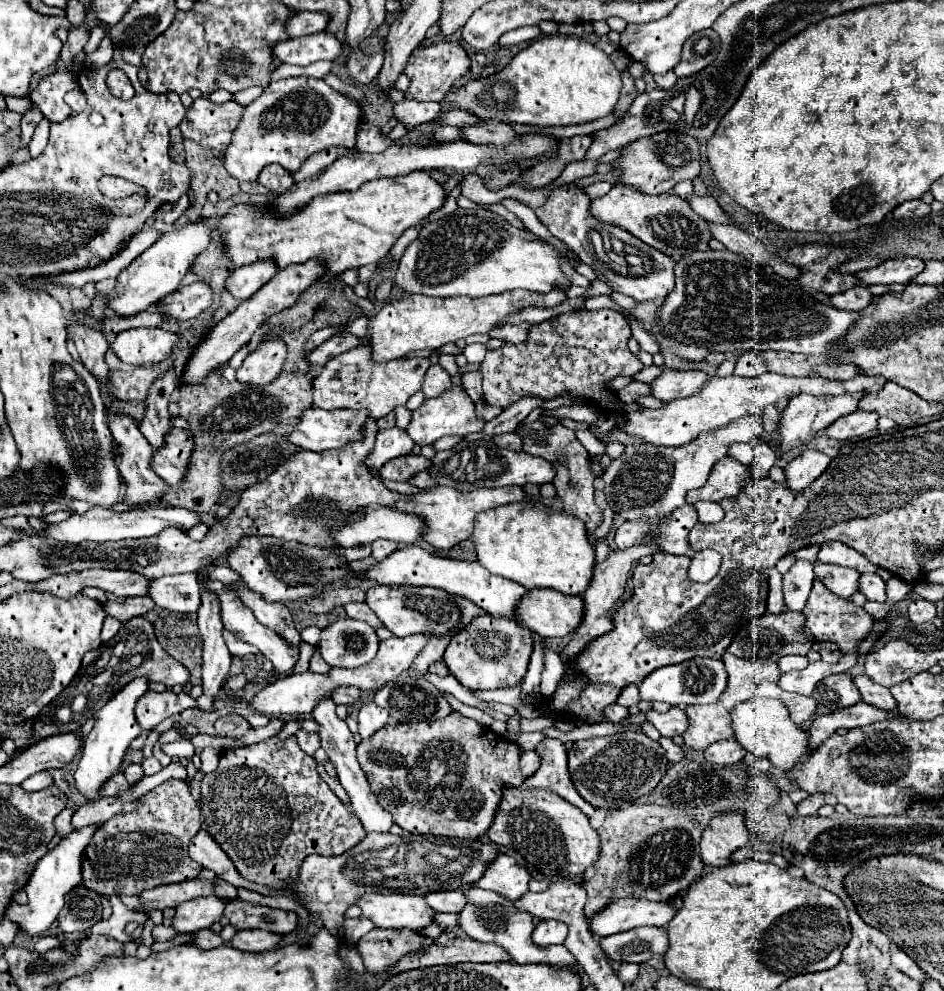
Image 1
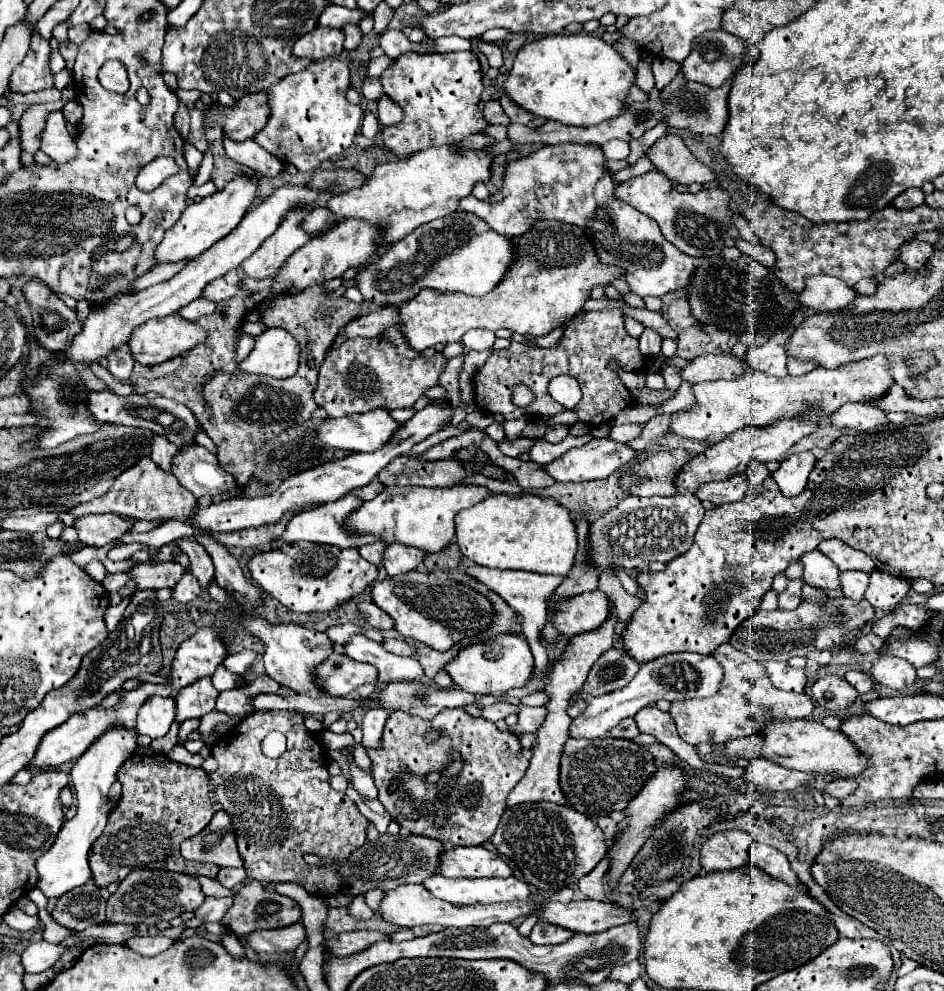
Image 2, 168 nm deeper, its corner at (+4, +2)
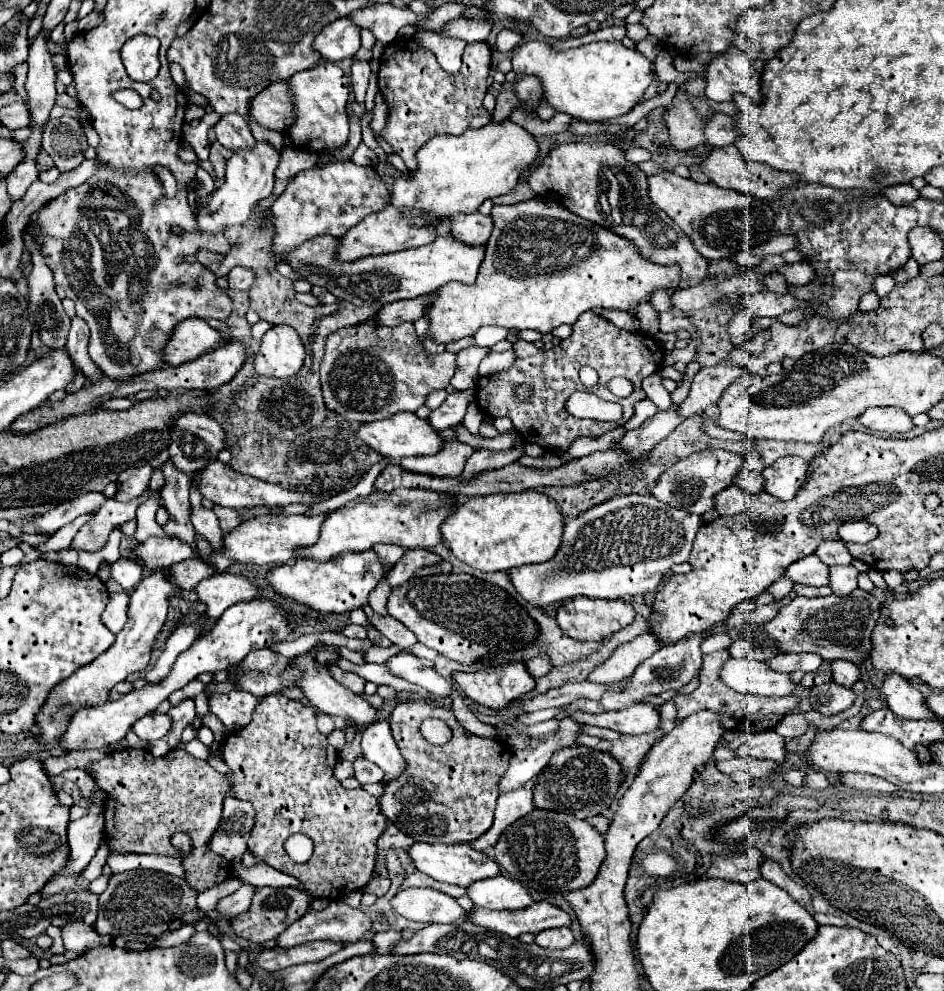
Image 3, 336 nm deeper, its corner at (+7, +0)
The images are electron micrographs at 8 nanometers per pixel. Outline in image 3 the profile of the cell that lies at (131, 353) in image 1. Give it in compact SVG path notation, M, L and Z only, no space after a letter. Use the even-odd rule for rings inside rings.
M189 318L175 328L171 340L163 348L163 358L167 364L179 366L215 350L219 344L223 344L219 330L209 326L203 318Z

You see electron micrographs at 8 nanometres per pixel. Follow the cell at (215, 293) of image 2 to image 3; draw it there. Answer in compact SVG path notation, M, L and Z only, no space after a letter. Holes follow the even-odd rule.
M237 266L229 272L229 290L249 290L255 280L255 270Z

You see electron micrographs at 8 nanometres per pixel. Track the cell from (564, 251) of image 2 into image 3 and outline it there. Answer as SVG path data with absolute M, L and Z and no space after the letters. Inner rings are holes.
M533 198L511 206L493 206L493 232L487 242L487 254L479 266L475 284L449 282L439 288L431 300L427 316L431 320L429 334L443 344L473 336L481 326L505 326L511 330L537 330L541 334L551 332L561 324L575 324L579 314L587 310L635 310L641 302L649 302L655 290L677 290L681 270L679 266L663 266L645 260L633 242L627 238L571 214L559 202L543 202Z

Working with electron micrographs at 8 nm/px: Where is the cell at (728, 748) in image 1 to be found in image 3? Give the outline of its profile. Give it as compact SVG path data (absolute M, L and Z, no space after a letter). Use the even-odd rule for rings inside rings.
M775 730L753 734L741 748L735 750L737 756L753 756L753 758L769 758L775 762L785 760L785 748L783 748L783 736L779 736Z

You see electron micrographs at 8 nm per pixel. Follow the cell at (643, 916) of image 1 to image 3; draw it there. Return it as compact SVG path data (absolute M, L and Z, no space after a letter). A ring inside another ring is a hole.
M533 902L527 910L487 910L481 906L475 906L467 912L467 922L473 922L477 926L483 926L487 930L495 930L501 934L507 934L511 938L517 938L519 934L531 932L539 934L547 928L559 928L569 926L571 916L557 906L551 906L549 902Z

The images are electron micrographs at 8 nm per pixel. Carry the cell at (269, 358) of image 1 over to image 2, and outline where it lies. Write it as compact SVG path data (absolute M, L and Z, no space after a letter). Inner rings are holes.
M268 328L256 336L254 350L238 368L248 374L290 378L298 370L298 358L298 342L286 330Z

